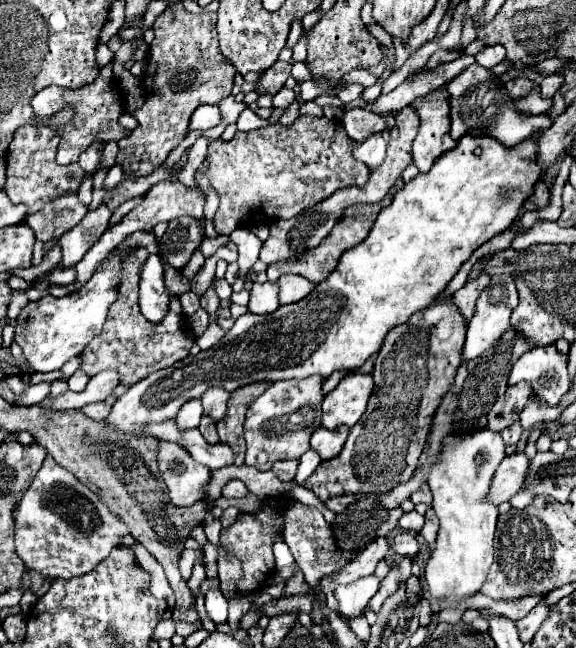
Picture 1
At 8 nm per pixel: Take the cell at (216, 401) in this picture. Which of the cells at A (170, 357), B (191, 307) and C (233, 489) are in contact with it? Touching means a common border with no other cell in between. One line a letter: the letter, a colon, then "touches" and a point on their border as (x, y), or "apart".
A: apart
B: apart
C: apart

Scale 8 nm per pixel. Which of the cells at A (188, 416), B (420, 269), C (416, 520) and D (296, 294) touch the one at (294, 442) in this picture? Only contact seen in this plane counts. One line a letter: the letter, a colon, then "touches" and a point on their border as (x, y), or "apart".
A: apart
B: touches (299, 378)
C: apart
D: apart

